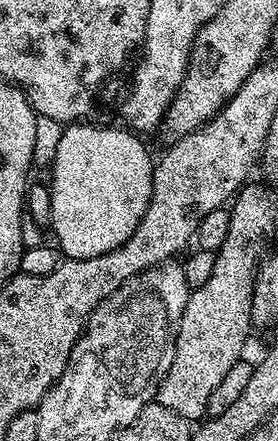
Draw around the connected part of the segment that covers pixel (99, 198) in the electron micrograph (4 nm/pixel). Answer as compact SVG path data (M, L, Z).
M73 123L63 128L58 149L51 162L53 181L53 215L51 230L57 236L56 244L60 252L70 261L75 259L91 259L95 255L103 255L107 251L115 251L139 227L139 219L143 219L143 211L147 211L147 203L151 199L151 183L153 182L154 158L149 158L145 145L136 132L128 128L104 129L98 123Z

